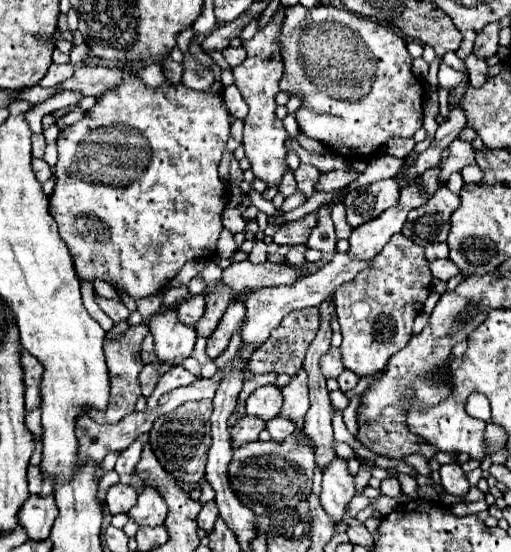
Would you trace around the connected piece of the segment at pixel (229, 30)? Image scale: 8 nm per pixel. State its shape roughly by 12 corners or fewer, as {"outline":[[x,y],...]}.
{"outline":[[250,16],[212,30],[202,43],[203,50],[224,50],[240,36]]}

